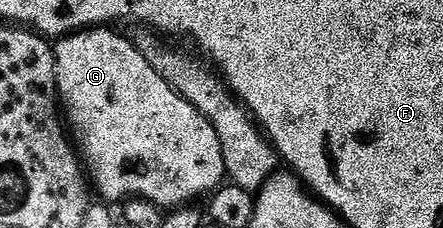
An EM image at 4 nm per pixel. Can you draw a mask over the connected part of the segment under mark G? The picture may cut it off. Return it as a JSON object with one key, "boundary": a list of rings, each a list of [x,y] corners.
{"boundary":[[[112,27],[81,29],[79,33],[70,33],[66,37],[59,38],[54,45],[56,50],[56,96],[62,106],[62,113],[66,118],[67,128],[70,130],[71,140],[78,150],[78,156],[87,176],[90,178],[91,188],[95,192],[97,189],[105,197],[101,198],[108,203],[113,203],[112,201],[123,203],[133,197],[141,197],[160,206],[161,210],[164,211],[171,211],[187,206],[189,203],[196,203],[199,197],[205,196],[204,198],[207,198],[226,181],[222,145],[218,143],[218,131],[214,131],[214,127],[206,119],[206,115],[202,115],[193,105],[186,103],[186,99],[182,99],[182,95],[178,95],[178,91],[174,91],[174,87],[170,87],[170,83],[166,83],[166,79],[162,79],[162,75],[158,75],[158,71],[154,71],[154,67],[146,60],[143,51],[140,50],[139,44],[132,42],[131,45],[122,34],[115,33],[114,30],[115,28]]]}

